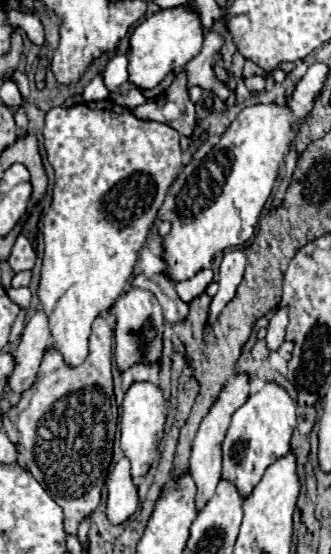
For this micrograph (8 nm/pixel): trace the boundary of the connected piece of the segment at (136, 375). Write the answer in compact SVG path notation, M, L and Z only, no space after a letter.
M135 364L123 374L123 390L127 390L133 382L145 382L145 380L149 380L149 366Z

